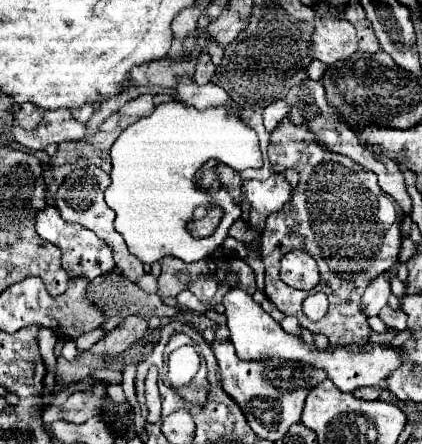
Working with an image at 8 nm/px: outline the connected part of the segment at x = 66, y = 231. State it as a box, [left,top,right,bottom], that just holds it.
[36,205,114,281]

